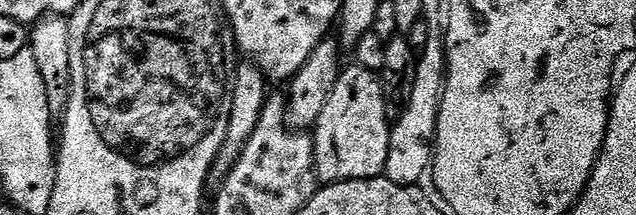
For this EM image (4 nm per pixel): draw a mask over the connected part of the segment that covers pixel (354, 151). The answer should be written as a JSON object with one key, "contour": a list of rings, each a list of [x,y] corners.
{"contour":[[[356,66],[342,67],[341,77],[323,106],[317,123],[311,129],[313,137],[313,167],[322,185],[332,186],[348,180],[370,180],[382,175],[389,153],[391,118],[383,102],[381,77],[378,73]]]}

